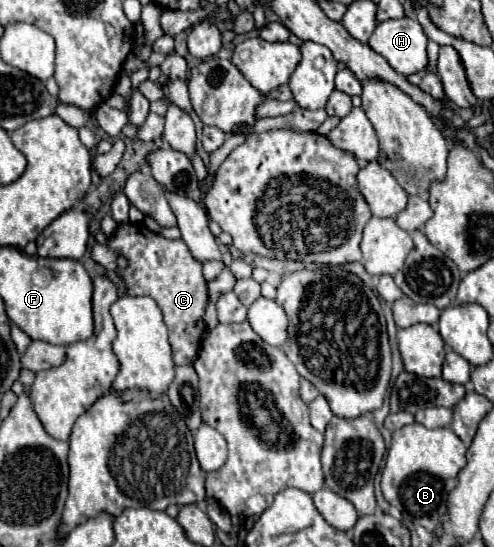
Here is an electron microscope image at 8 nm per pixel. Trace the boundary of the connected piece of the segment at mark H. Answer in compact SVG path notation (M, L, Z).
M403 17L379 23L369 45L401 75L417 73L427 65L427 37L417 19Z

